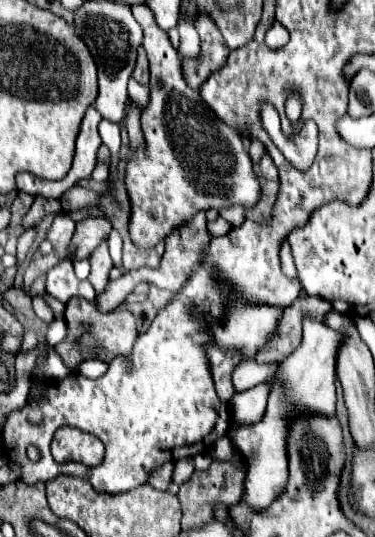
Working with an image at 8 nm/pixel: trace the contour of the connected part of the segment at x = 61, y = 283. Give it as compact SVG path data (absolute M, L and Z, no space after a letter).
M69 259L61 261L57 267L53 267L47 273L47 293L63 303L67 303L71 297L83 297L87 301L95 299L91 283L77 279L73 263L69 263Z

